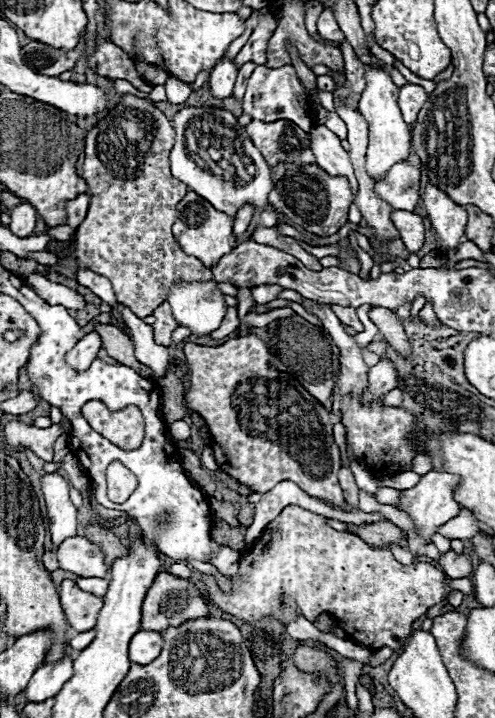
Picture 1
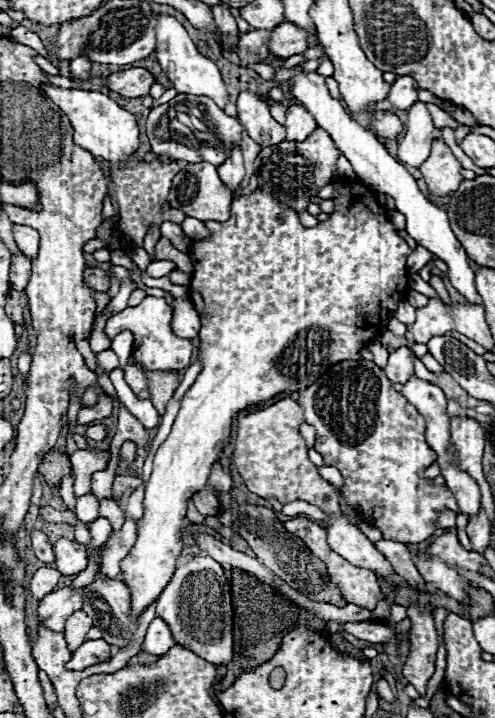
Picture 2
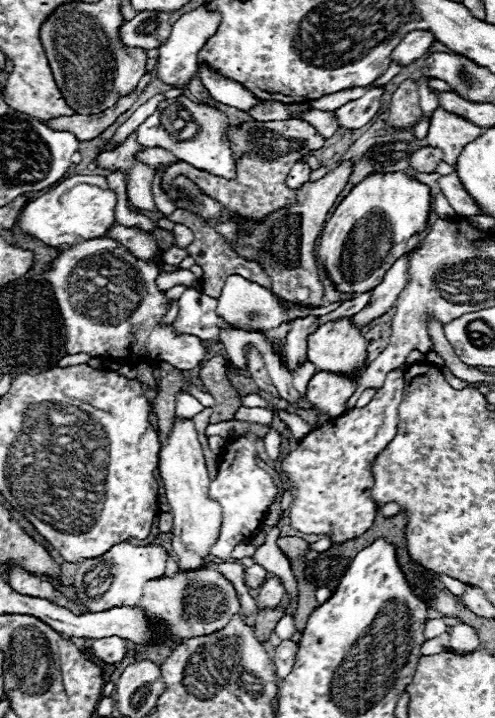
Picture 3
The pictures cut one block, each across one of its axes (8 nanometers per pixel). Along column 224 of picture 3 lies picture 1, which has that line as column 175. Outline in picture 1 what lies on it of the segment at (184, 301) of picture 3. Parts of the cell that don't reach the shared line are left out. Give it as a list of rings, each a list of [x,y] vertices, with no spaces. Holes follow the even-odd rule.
[[[162,302],[154,310],[154,316],[156,316],[156,322],[152,324],[152,328],[154,328],[154,340],[156,340],[156,344],[168,346],[172,332],[178,328],[178,324],[174,324],[174,318],[172,318],[172,312],[170,312],[170,304]]]

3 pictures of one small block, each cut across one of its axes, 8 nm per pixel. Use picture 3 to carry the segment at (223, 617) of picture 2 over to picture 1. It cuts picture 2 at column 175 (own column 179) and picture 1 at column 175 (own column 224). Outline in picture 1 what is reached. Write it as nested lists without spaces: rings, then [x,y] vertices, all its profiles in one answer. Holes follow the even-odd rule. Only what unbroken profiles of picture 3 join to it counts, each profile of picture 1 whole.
[[[160,572],[146,592],[146,598],[144,598],[144,604],[142,604],[142,624],[140,624],[140,628],[152,630],[152,632],[162,632],[172,622],[182,624],[182,622],[198,618],[198,616],[210,616],[210,608],[208,608],[208,602],[202,598],[200,590],[196,588],[196,584],[192,580],[180,580],[180,578],[176,578],[168,572]]]

